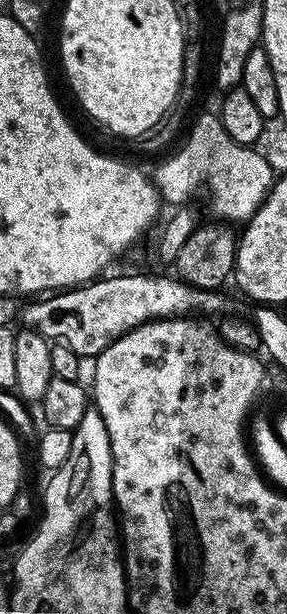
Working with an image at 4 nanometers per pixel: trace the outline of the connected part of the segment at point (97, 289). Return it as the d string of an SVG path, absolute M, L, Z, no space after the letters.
M110 275L93 279L82 287L64 289L26 302L21 309L22 326L51 343L64 343L80 357L98 357L113 345L113 341L125 337L125 333L137 329L142 323L174 317L211 317L207 315L219 315L227 307L222 290L191 287L178 277Z

